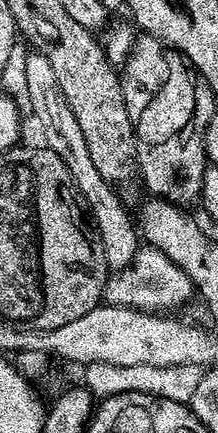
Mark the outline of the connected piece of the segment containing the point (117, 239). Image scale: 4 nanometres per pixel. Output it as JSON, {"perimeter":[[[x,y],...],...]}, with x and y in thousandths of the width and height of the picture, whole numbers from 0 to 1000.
{"perimeter":[[[151,118],[124,120],[110,136],[110,166],[128,182],[133,259],[156,259],[174,289],[193,296],[206,342],[229,344],[312,386],[358,443],[385,457],[422,510],[450,517],[440,545],[468,559],[486,610],[509,624],[537,626],[592,619],[601,603],[642,573],[642,538],[619,513],[560,485],[560,473],[505,436],[509,430],[440,395],[422,376],[422,358],[404,358],[404,330],[385,330],[385,312],[367,303],[367,284],[349,284],[349,266],[330,266],[330,247],[312,247],[312,229],[294,210],[275,210],[275,192],[257,192],[257,164],[239,164],[239,145],[202,136],[202,127]]]}

